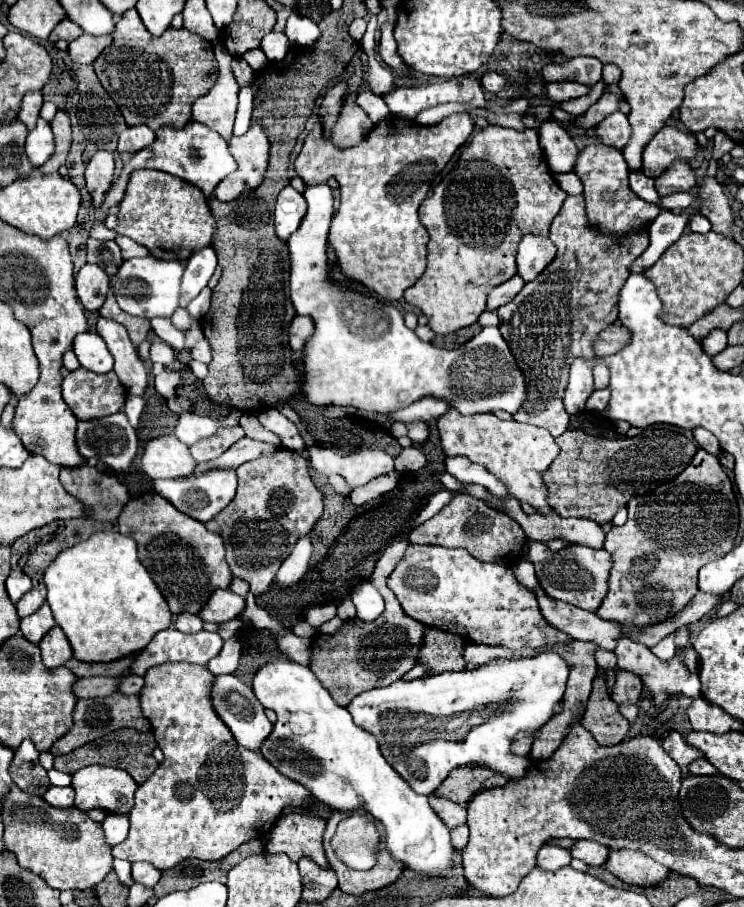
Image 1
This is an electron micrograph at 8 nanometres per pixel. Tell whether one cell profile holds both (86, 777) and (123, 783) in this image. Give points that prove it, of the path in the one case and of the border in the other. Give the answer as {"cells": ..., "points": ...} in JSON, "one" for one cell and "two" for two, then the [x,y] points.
{"cells":"one","points":[[120,779]]}

